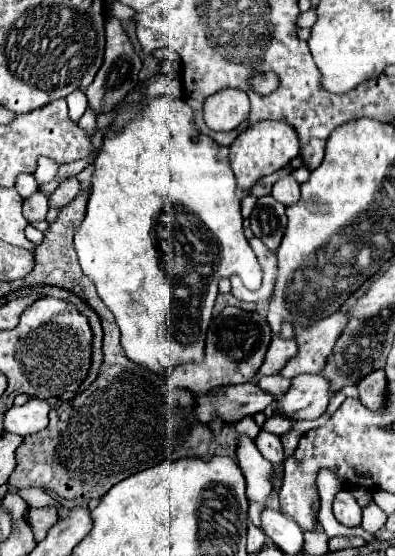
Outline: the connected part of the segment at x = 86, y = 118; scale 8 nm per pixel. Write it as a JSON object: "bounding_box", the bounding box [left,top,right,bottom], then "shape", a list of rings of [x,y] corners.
{"bounding_box":[77,110,95,136],"shape":[[[87,110],[83,116],[81,116],[81,120],[77,122],[79,126],[81,126],[81,130],[85,130],[89,136],[95,132],[95,112],[93,110]]]}

